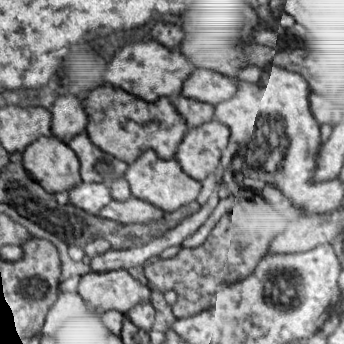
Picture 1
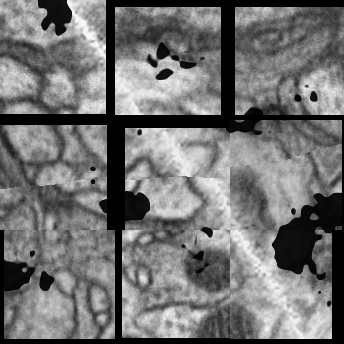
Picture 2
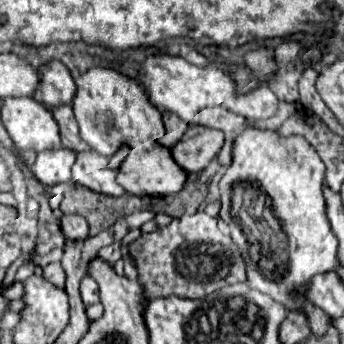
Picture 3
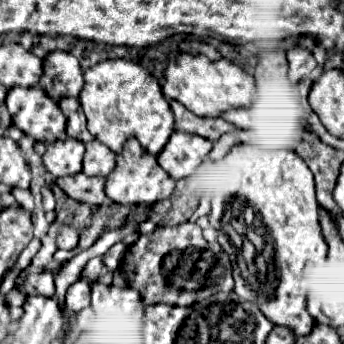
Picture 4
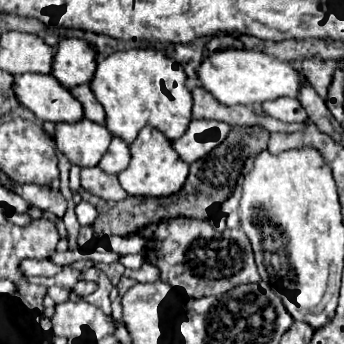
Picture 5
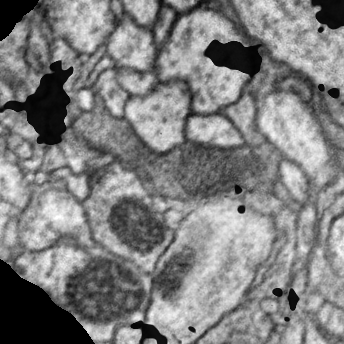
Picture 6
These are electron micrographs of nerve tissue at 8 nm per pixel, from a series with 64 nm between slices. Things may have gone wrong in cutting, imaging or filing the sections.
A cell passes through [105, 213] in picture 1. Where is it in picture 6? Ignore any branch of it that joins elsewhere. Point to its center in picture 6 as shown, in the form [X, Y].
[106, 89]

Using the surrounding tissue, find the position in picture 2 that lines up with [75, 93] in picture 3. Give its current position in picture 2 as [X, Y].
[72, 93]

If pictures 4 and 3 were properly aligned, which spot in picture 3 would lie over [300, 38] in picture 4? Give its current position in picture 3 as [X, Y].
[289, 46]

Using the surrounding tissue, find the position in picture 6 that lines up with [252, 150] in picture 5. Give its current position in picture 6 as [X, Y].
[241, 178]

